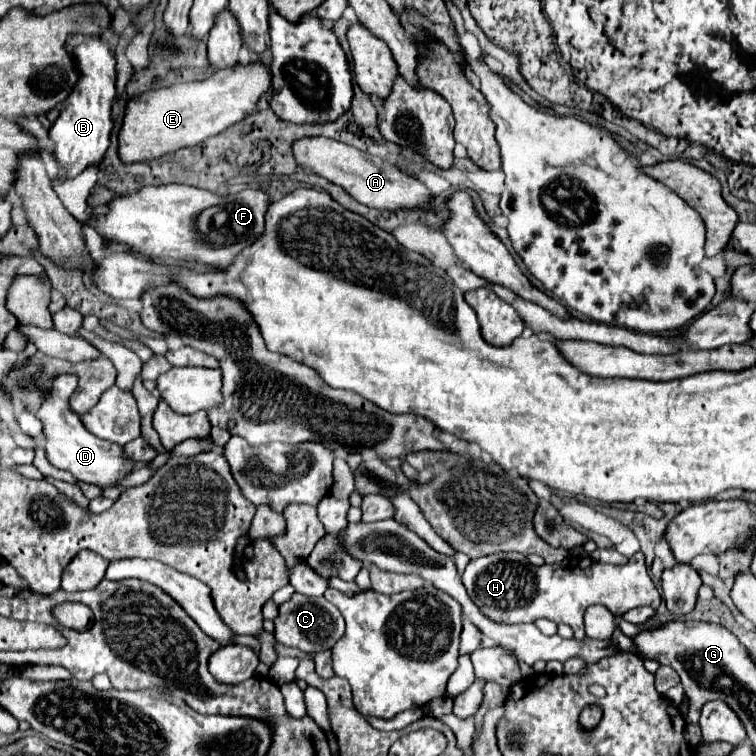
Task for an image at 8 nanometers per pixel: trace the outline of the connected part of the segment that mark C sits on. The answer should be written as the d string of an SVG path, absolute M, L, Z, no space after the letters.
M293 594L289 602L279 606L279 616L275 618L275 640L285 646L295 646L311 654L333 648L333 644L343 636L343 632L345 632L345 622L341 612L325 598L309 598Z

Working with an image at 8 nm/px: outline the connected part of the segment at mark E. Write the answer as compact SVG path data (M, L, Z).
M249 62L217 70L203 82L177 84L173 88L139 94L127 104L123 128L119 132L119 156L123 162L133 164L159 158L185 146L197 146L247 118L255 110L259 98L269 90L269 68L263 62Z

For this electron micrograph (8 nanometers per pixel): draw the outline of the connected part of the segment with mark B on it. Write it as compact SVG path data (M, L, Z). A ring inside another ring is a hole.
M71 34L67 38L65 50L75 60L81 76L73 92L63 102L63 110L55 124L51 126L51 140L55 142L55 158L59 168L59 182L81 174L89 164L103 160L109 146L109 136L113 130L111 106L115 102L115 56L109 44L101 36L81 36Z

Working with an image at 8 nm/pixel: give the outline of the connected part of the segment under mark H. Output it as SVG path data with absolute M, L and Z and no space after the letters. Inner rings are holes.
M497 552L471 560L461 580L469 598L489 620L501 624L525 624L535 622L537 618L547 618L555 624L569 624L577 640L585 636L583 614L593 604L605 606L613 616L623 616L631 608L659 608L661 604L661 596L647 574L645 556L641 552L631 556L625 566L609 566L577 556L569 556L559 564L533 566L523 554L517 552L507 552L505 566L505 554Z

